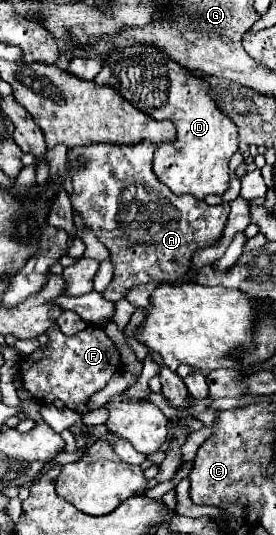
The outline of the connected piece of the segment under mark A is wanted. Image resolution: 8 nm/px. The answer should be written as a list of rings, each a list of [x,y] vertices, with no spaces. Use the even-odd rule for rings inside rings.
[[[138,143],[138,145],[82,145],[82,147],[72,147],[68,151],[68,163],[82,159],[82,163],[76,167],[70,167],[72,175],[72,209],[80,213],[82,221],[86,227],[94,231],[100,243],[108,247],[112,253],[112,263],[114,263],[114,279],[108,285],[108,289],[102,293],[110,301],[118,301],[128,289],[134,285],[143,285],[148,281],[178,281],[184,273],[190,269],[190,257],[198,247],[206,247],[214,243],[222,231],[224,231],[224,221],[228,219],[230,207],[228,203],[220,205],[208,205],[200,199],[194,199],[190,195],[174,195],[166,185],[162,185],[154,171],[152,163],[154,157],[154,147],[150,143]]]

